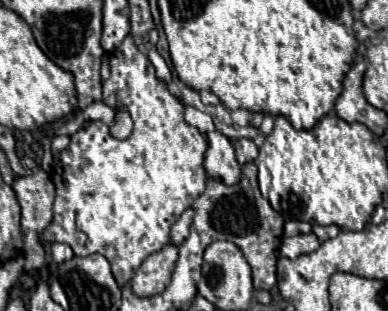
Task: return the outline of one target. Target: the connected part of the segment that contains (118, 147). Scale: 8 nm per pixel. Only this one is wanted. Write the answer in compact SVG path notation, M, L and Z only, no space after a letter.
M126 38L122 46L110 54L110 72L112 76L102 84L102 98L108 106L126 106L130 110L134 132L128 140L116 140L110 136L104 122L90 122L86 128L80 128L70 136L70 144L58 154L58 162L52 174L56 186L54 218L40 235L40 242L64 242L72 246L76 256L106 256L112 266L114 280L120 286L126 286L134 278L144 258L162 250L170 242L170 226L186 208L192 206L192 200L204 192L206 172L202 168L202 158L208 144L204 134L184 122L182 104L168 92L166 84L156 78L152 62L142 52L138 52L132 38Z

